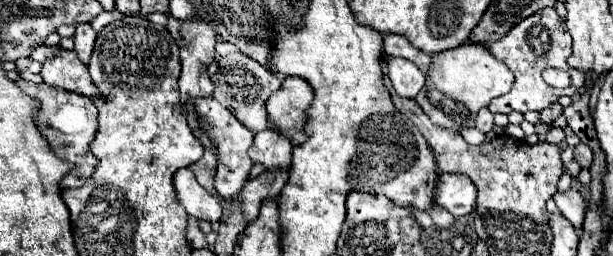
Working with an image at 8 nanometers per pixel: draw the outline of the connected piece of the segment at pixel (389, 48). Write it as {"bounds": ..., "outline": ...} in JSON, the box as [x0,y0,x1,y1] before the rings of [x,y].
{"bounds":[384,34,430,74],"outline":[[[386,34],[384,36],[384,52],[388,56],[398,56],[398,58],[406,58],[410,62],[414,62],[424,74],[428,74],[428,66],[430,66],[430,54],[414,48],[408,40],[404,40],[404,36],[398,34]]]}

